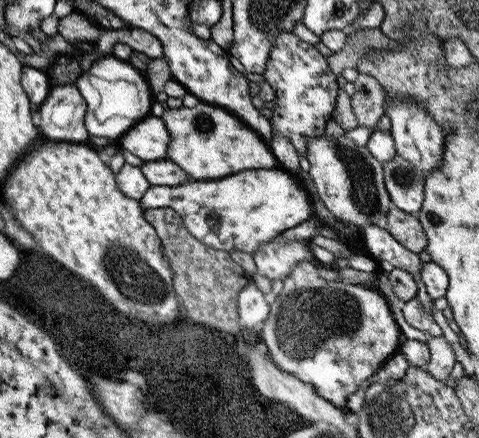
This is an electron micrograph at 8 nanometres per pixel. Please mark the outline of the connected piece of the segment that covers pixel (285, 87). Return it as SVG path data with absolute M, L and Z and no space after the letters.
M280 32L271 47L263 76L276 93L275 109L270 122L273 130L288 138L296 151L306 157L307 141L324 133L328 121L333 120L336 96L341 89L327 58L314 45L303 42L293 32Z

